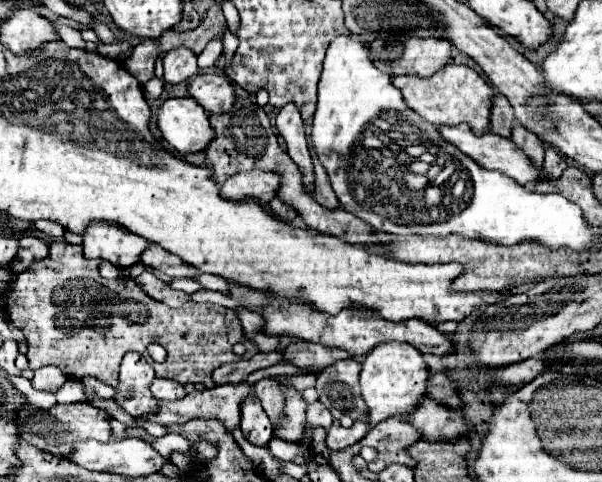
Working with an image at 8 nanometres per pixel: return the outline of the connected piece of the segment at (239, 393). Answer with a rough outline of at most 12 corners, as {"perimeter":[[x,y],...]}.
{"perimeter":[[247,381],[193,391],[179,401],[159,401],[145,415],[161,425],[217,419],[239,427],[241,401],[253,395]]}

